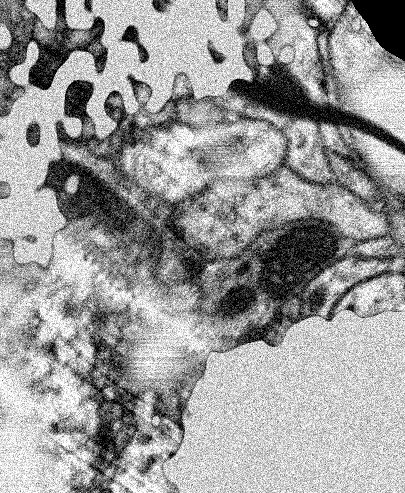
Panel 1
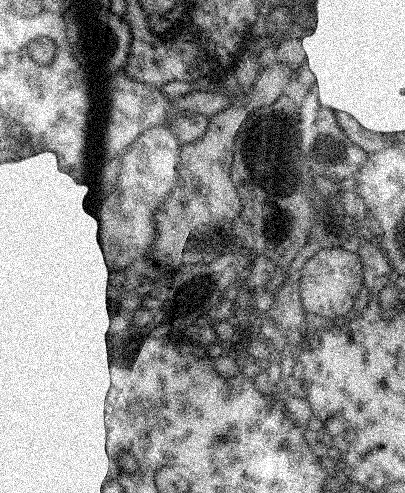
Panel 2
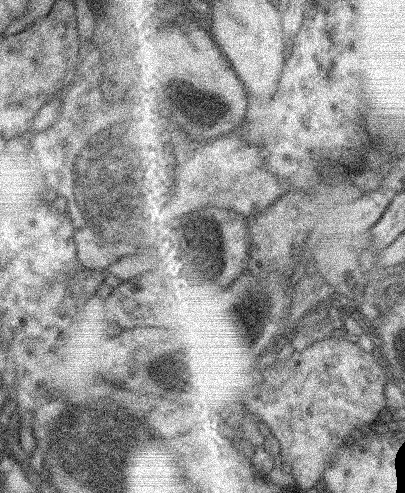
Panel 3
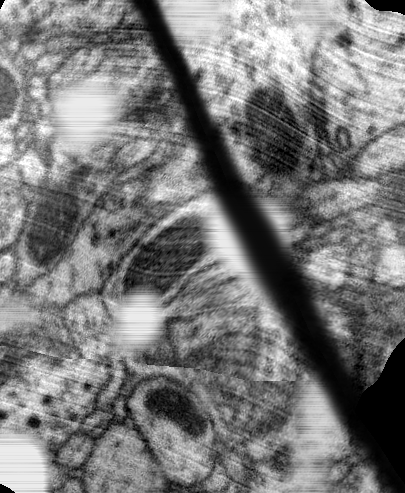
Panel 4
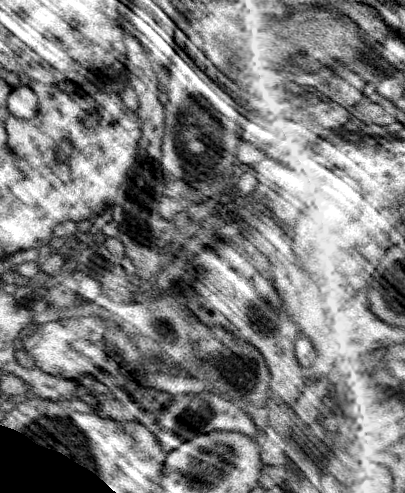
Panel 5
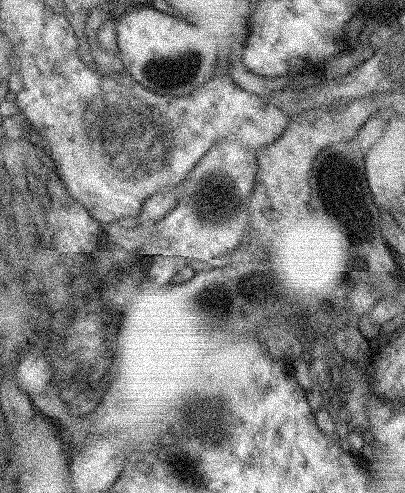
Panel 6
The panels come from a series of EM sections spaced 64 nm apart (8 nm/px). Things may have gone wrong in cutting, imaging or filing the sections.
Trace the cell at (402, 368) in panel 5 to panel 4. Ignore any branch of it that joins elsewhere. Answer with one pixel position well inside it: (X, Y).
(74, 454)

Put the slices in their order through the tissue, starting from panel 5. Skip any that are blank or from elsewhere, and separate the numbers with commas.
5, 2, 1, 6, 4, 3

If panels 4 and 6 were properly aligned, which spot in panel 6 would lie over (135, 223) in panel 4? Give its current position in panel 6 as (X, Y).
(268, 216)

